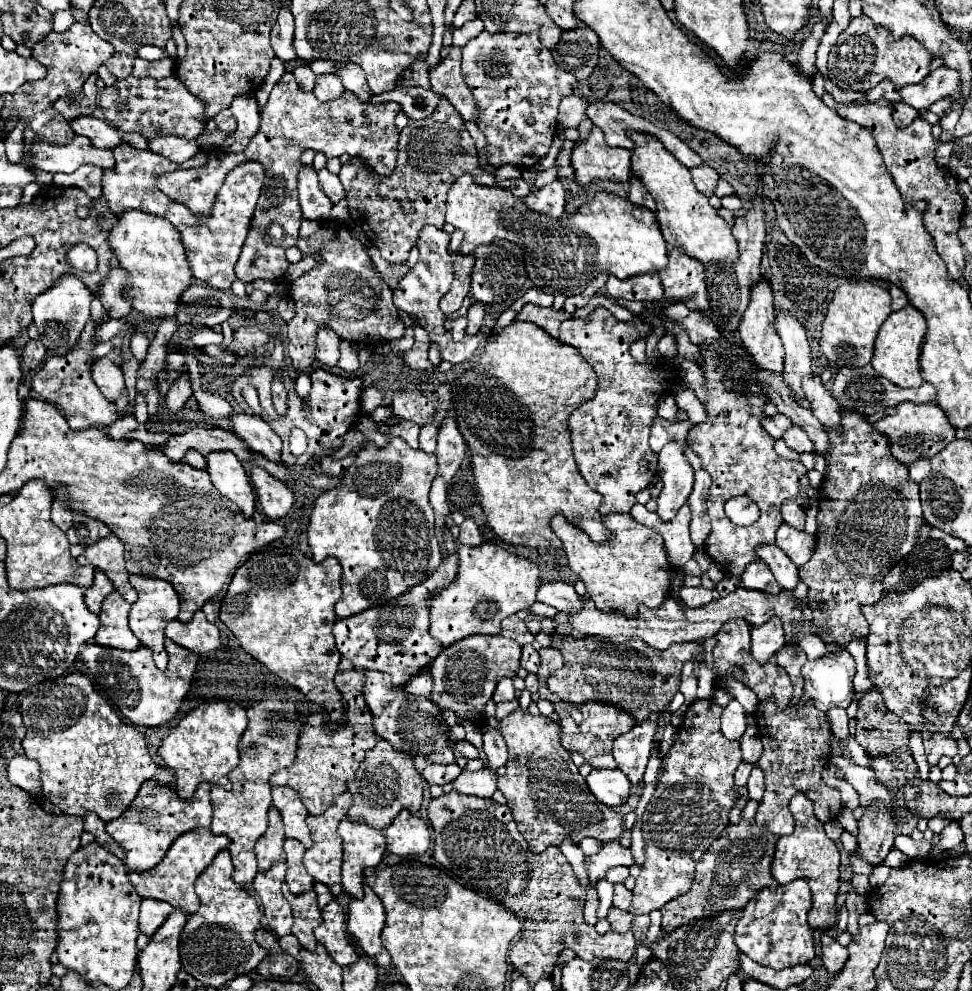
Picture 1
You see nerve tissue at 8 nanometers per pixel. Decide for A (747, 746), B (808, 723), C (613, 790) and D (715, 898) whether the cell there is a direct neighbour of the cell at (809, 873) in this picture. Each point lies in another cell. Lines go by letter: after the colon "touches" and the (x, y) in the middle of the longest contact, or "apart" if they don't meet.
A: apart
B: touches (792, 814)
C: apart
D: touches (771, 863)

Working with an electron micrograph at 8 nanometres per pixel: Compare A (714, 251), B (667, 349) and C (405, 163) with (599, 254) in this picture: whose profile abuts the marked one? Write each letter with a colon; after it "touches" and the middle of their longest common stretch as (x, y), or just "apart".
A: touches (660, 230)
B: apart
C: touches (449, 191)

